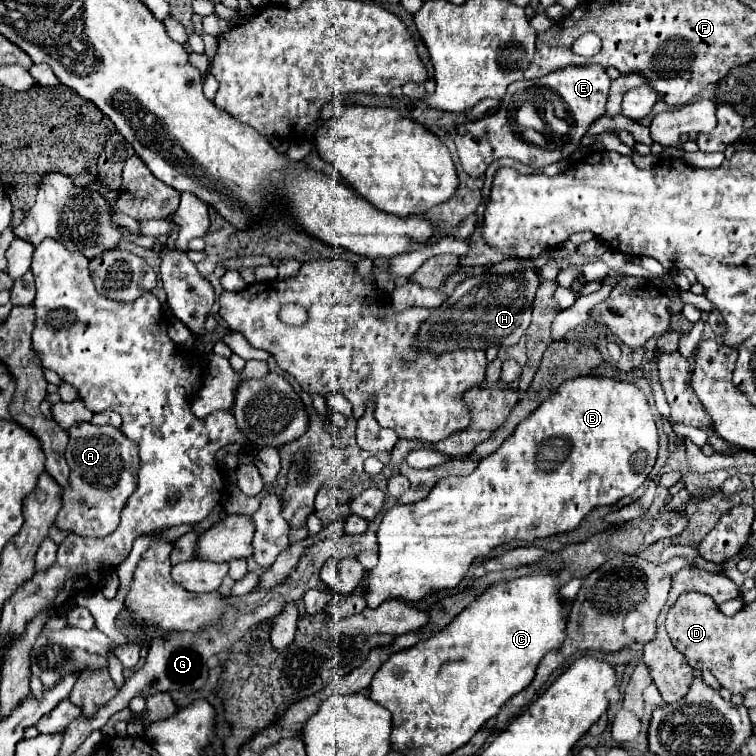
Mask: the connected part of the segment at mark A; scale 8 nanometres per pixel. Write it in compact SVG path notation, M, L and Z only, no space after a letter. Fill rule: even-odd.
M78 423L70 431L66 461L70 465L70 489L62 489L64 505L56 517L56 527L86 535L106 537L120 523L120 511L138 483L138 447L120 429Z

